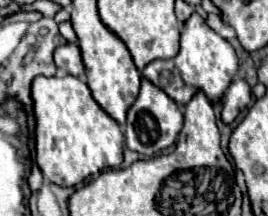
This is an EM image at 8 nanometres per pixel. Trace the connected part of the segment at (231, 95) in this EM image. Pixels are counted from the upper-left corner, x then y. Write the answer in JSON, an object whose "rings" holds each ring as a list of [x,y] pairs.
{"rings":[[[232,81],[226,95],[224,95],[224,101],[222,101],[222,113],[220,113],[220,119],[222,123],[232,123],[236,119],[236,115],[240,113],[240,109],[244,105],[248,105],[252,99],[252,91],[248,87],[246,81]]]}

